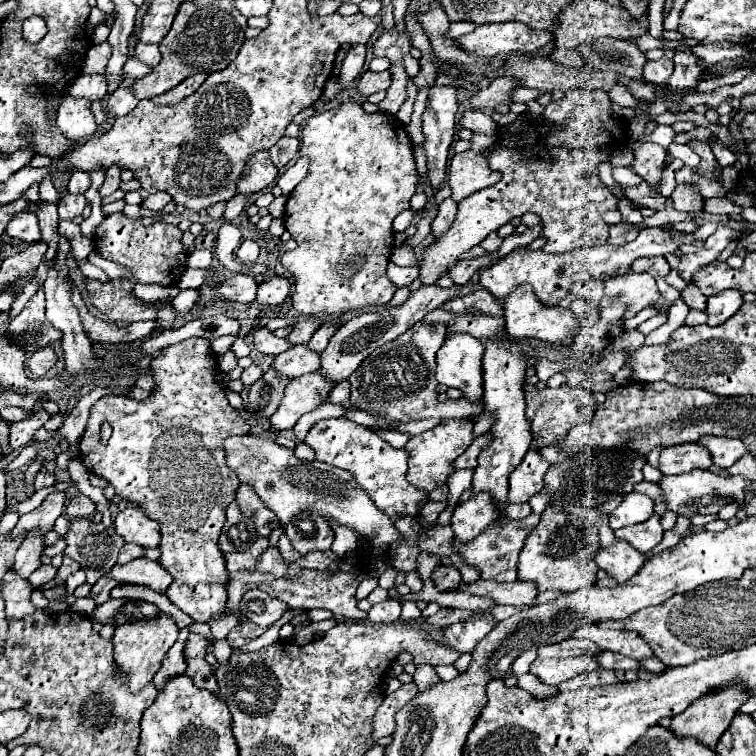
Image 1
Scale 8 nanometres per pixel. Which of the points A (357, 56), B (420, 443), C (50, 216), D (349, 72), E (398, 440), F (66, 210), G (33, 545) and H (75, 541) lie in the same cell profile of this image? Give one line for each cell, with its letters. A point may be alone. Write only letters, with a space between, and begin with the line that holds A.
A D
B
C
E
F
G
H

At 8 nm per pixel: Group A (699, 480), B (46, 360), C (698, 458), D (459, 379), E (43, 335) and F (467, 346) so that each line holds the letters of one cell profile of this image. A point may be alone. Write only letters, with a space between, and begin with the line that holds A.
A
B
C
D F
E

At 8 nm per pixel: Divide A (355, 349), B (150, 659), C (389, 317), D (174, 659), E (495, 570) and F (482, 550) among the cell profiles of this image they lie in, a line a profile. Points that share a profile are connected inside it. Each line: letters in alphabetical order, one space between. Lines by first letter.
A C
B
D
E F

